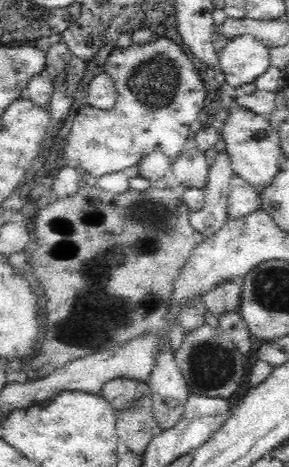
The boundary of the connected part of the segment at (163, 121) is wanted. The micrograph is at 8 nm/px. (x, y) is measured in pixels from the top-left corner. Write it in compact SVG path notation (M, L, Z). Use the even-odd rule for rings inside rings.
M164 37L143 44L132 42L127 49L115 47L109 57L103 55L101 59L103 59L103 72L114 82L117 101L109 111L98 110L86 104L79 109L73 127L67 133L67 145L63 153L65 165L73 166L79 174L87 173L93 179L99 179L103 175L138 165L139 158L151 150L163 152L175 160L191 145L188 137L189 127L197 119L207 97L205 83L191 59L180 46Z

